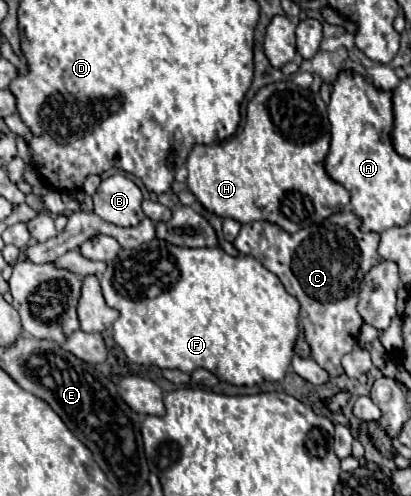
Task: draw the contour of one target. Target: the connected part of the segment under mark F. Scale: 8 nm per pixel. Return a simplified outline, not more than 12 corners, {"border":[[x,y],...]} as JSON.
{"border":[[152,239],[100,285],[132,363],[280,381],[300,303],[252,255]]}

